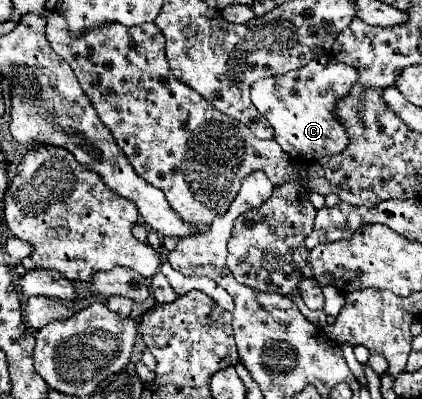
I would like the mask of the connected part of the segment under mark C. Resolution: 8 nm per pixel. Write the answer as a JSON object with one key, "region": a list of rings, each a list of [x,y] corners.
{"region":[[[315,56],[307,66],[299,68],[299,70],[291,70],[281,76],[257,80],[251,86],[251,102],[269,120],[271,128],[275,130],[275,140],[279,142],[283,152],[287,152],[293,160],[319,160],[323,156],[339,154],[349,144],[345,128],[335,118],[333,108],[335,108],[335,102],[353,88],[355,82],[357,82],[355,68],[351,68],[343,62],[337,62],[333,56]]]}

